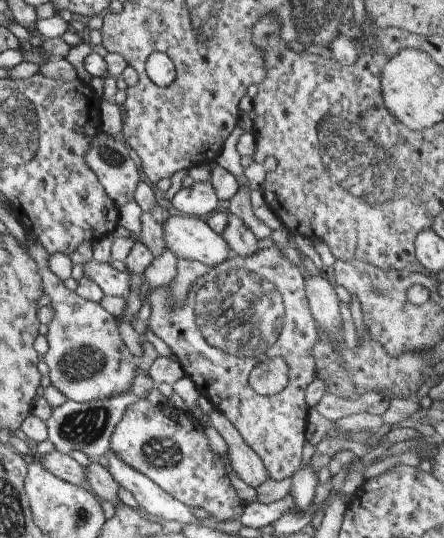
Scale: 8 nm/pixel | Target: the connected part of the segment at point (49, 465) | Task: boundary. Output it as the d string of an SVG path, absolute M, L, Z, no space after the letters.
M52 450L36 458L43 468L59 480L70 482L75 486L85 486L82 467L68 454Z

